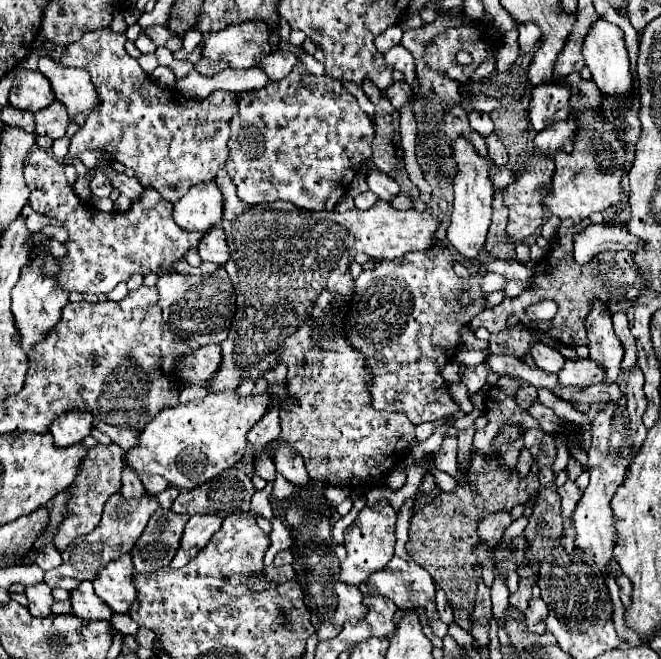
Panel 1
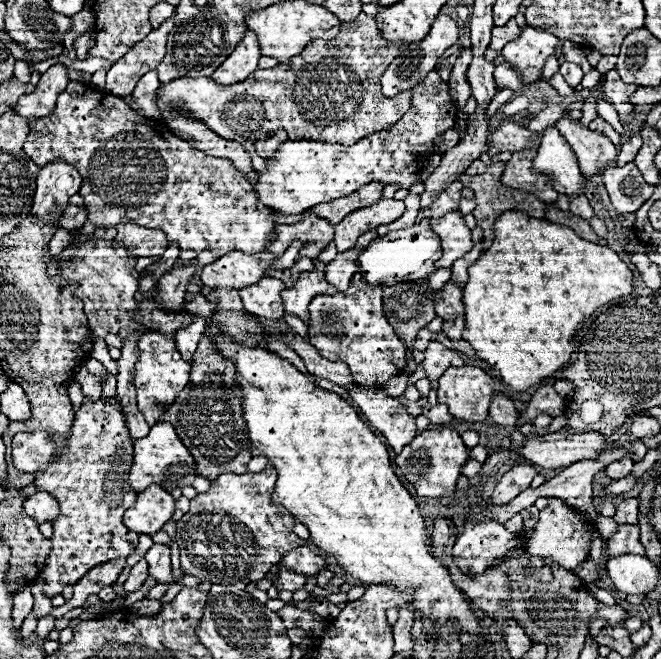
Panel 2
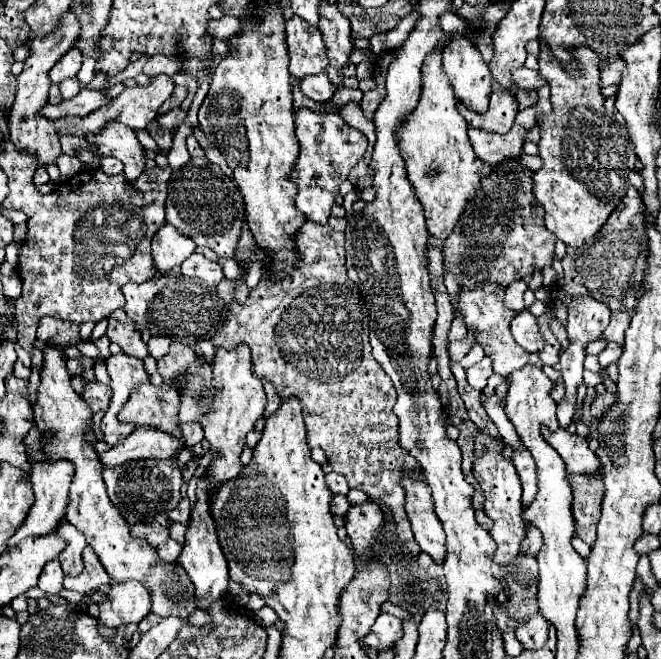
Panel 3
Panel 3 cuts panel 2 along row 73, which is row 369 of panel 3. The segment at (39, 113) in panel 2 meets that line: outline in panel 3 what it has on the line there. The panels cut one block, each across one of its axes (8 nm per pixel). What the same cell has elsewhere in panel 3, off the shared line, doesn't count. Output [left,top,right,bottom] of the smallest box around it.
[34,348,196,618]

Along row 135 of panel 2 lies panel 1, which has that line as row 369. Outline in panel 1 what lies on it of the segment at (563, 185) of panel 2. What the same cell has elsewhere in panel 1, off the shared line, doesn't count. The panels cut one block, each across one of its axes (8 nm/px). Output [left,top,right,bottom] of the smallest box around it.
[530,342,564,374]

